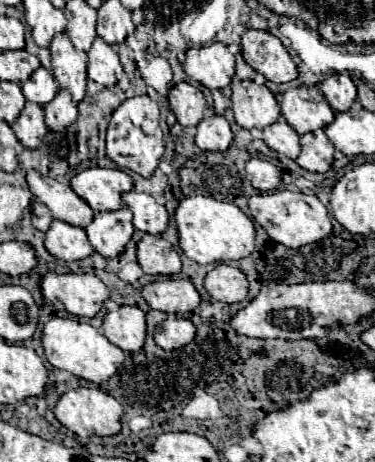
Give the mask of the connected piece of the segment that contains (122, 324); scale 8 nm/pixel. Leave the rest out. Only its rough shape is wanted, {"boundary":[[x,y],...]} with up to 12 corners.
{"boundary":[[121,306],[103,320],[103,334],[125,352],[141,350],[145,312]]}

